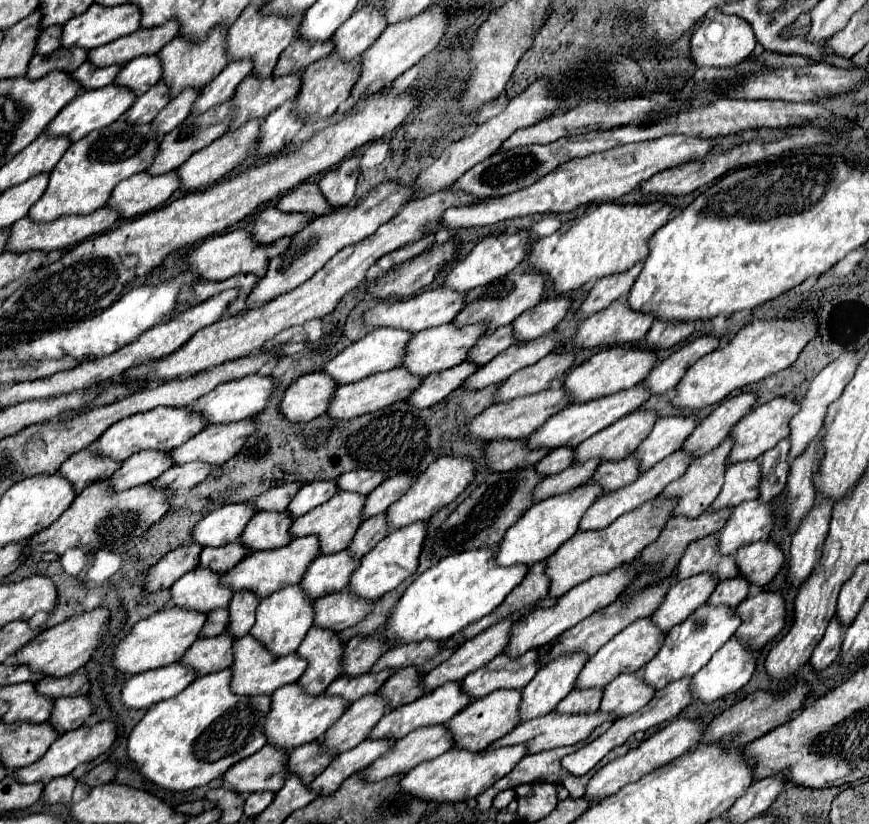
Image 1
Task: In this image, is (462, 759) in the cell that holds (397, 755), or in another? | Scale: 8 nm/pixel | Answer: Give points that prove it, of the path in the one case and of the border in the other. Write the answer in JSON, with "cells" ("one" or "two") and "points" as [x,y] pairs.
{"cells":"two","points":[[405,773],[410,772],[418,764],[433,760],[454,747]]}

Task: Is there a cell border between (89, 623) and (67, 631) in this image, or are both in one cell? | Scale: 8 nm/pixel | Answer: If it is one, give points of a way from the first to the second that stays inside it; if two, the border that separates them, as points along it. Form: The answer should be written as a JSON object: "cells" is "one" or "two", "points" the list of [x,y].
{"cells":"one","points":[[76,624]]}

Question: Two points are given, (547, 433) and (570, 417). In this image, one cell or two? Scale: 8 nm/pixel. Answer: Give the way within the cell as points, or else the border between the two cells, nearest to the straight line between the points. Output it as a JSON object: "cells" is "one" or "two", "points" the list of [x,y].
{"cells":"one","points":[[558,425]]}

